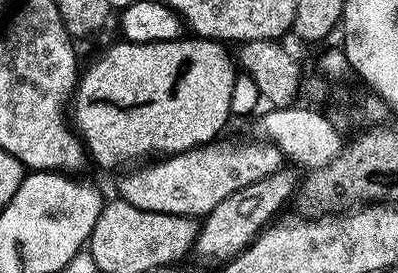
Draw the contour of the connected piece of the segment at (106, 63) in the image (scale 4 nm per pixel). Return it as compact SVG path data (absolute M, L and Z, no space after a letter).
M197 37L163 43L117 42L100 52L98 60L79 74L72 96L72 126L93 162L95 159L102 167L125 168L147 157L179 155L181 151L204 147L221 136L218 134L232 119L230 106L236 74L235 60L231 52L226 52L225 42Z

